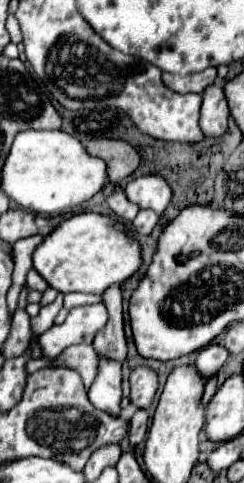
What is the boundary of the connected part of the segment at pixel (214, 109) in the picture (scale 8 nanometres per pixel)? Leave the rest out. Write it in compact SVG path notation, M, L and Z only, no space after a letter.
M208 86L202 94L202 112L200 112L200 128L210 138L220 138L228 132L228 104L220 86Z

